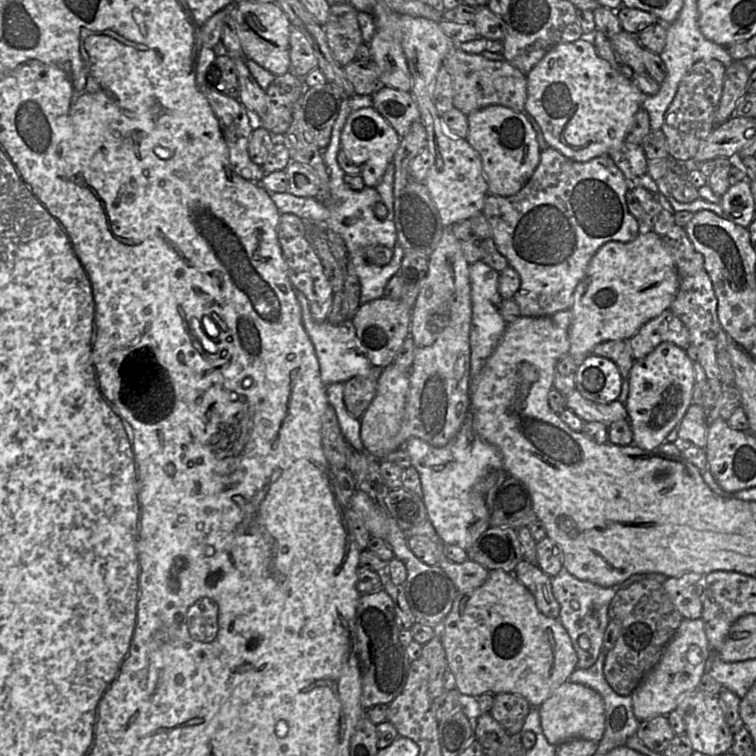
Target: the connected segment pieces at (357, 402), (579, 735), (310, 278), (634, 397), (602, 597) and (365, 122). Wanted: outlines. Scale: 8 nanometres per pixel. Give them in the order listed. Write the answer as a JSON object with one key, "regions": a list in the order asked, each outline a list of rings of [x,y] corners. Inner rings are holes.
{"regions":[[[[372,367],[368,375],[355,376],[344,384],[344,403],[347,411],[360,419],[376,394],[382,368]]],[[[579,683],[561,684],[539,707],[540,724],[549,744],[557,746],[572,739],[599,742],[605,731],[605,711],[601,695]]],[[[281,213],[278,222],[278,242],[286,262],[287,276],[294,290],[301,292],[309,302],[311,315],[317,322],[327,320],[334,291],[321,261],[305,235],[305,221],[292,213]]],[[[662,342],[647,356],[635,360],[629,374],[629,395],[625,403],[633,444],[647,451],[654,451],[663,444],[691,405],[693,386],[693,361],[685,349],[671,342]]],[[[563,569],[551,577],[552,592],[560,605],[559,621],[567,631],[573,648],[577,654],[577,668],[588,669],[595,664],[603,648],[603,636],[609,622],[608,608],[616,594],[612,587],[604,588],[589,581],[579,580]],[[585,635],[590,640],[590,648],[582,649],[578,644],[580,636]]],[[[372,106],[353,110],[346,119],[340,136],[341,149],[360,168],[365,186],[375,188],[387,166],[393,161],[400,137],[386,119]]]]}

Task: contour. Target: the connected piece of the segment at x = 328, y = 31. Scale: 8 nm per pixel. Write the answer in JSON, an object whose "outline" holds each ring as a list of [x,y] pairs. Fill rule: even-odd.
{"outline":[[[333,4],[323,26],[331,54],[341,67],[355,59],[356,50],[363,43],[357,16],[358,11],[351,4]]]}

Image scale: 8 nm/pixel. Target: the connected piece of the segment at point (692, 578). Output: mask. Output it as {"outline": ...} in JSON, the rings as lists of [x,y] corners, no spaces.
{"outline":[[[684,573],[668,577],[663,589],[684,619],[698,619],[702,615],[702,593],[705,575]]]}

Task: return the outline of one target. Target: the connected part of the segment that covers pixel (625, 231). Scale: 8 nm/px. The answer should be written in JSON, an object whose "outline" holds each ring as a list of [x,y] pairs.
{"outline":[[[548,147],[541,151],[538,166],[518,193],[508,197],[486,196],[482,213],[489,223],[491,237],[497,250],[520,277],[520,288],[514,300],[522,316],[541,317],[570,310],[574,291],[585,277],[595,253],[609,241],[627,243],[638,237],[640,223],[628,209],[627,190],[624,175],[610,156],[602,155],[587,162],[577,162]]]}

